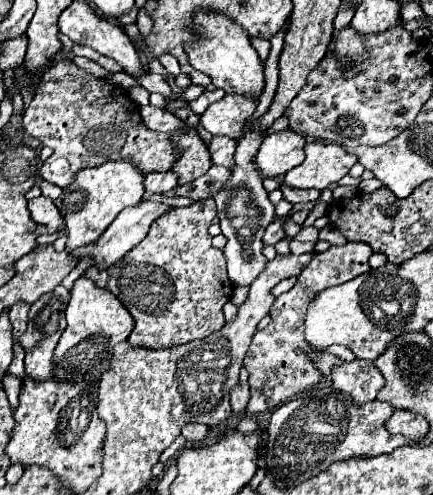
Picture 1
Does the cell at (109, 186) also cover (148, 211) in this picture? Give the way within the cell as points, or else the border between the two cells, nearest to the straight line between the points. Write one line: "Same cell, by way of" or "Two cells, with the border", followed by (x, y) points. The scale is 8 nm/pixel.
Two cells, with the border (93, 241), (96, 241), (97, 237), (104, 233), (104, 230), (112, 224), (116, 216), (124, 208), (136, 206), (136, 204), (145, 199)

